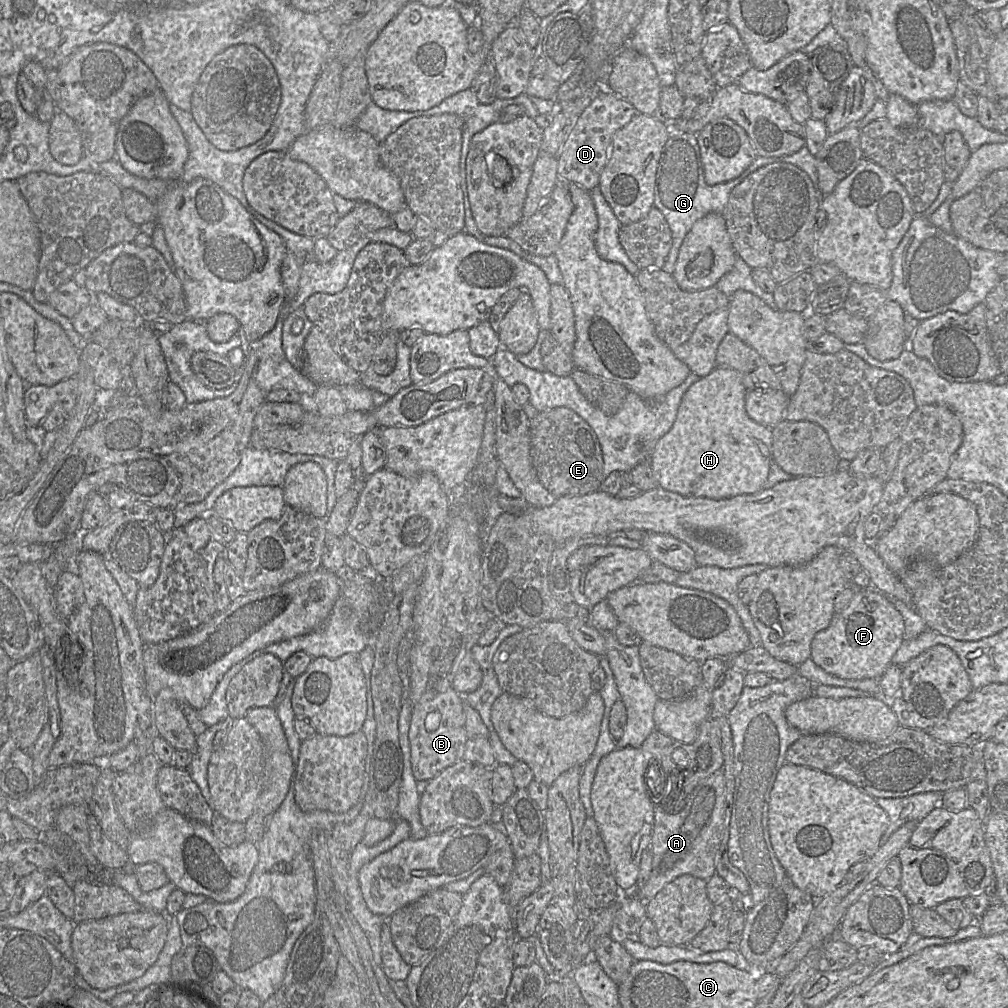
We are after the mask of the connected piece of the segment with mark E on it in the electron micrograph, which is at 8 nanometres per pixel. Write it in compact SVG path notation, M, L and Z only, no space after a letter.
M567 407L540 412L530 420L530 455L537 477L556 498L585 495L600 490L603 456L592 427Z

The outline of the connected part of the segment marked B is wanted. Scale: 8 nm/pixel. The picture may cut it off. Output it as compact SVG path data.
M452 687L434 697L422 697L412 708L409 744L413 776L430 781L447 767L463 759L466 741L464 697Z

